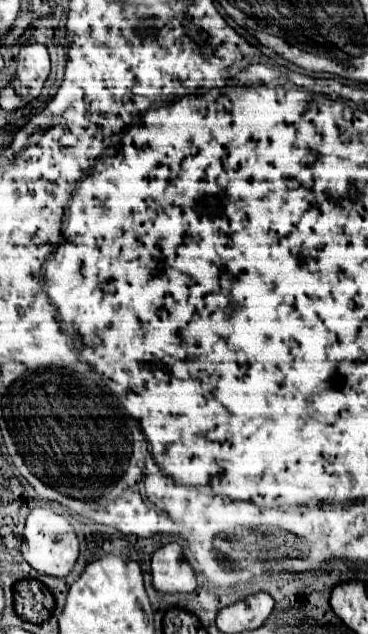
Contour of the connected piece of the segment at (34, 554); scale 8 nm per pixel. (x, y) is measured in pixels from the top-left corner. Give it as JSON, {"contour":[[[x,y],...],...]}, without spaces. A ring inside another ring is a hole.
{"contour":[[[37,507],[27,517],[27,523],[23,529],[21,553],[23,553],[23,559],[35,571],[41,571],[51,577],[67,577],[77,561],[77,555],[79,555],[79,541],[77,541],[77,535],[75,535],[71,523],[63,515],[57,515],[49,509]]]}

